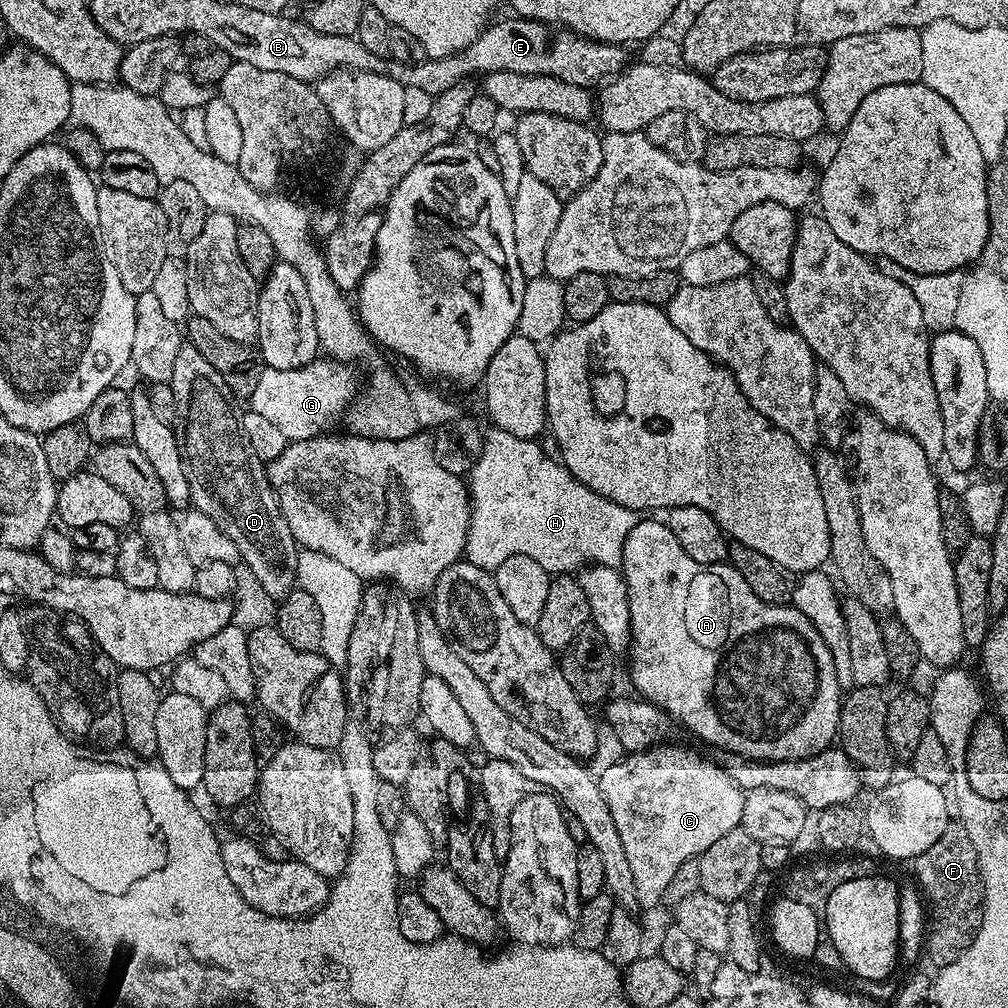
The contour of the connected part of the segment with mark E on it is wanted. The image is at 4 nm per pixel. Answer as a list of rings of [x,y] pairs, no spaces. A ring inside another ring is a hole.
[[[511,19],[500,20],[497,24],[489,23],[480,33],[480,37],[470,42],[470,46],[441,60],[424,58],[421,59],[421,64],[416,64],[413,68],[395,62],[389,63],[387,75],[405,88],[418,87],[432,97],[456,87],[457,84],[465,83],[470,78],[467,76],[483,78],[489,72],[553,76],[567,84],[592,90],[601,82],[619,76],[629,63],[628,56],[624,53],[627,51],[621,45],[590,40],[567,30],[557,31],[560,33],[552,40],[551,34],[548,33],[551,32],[549,25],[541,24],[539,20]]]

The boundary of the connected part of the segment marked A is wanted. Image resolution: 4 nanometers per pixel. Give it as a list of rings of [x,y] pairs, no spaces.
[[[637,519],[634,530],[626,534],[626,542],[622,546],[622,558],[620,559],[619,571],[624,578],[624,584],[628,587],[629,602],[629,626],[630,650],[632,648],[632,660],[636,665],[632,668],[632,684],[637,688],[643,699],[659,706],[669,717],[681,720],[694,735],[700,740],[705,740],[708,744],[713,744],[716,748],[725,748],[723,751],[737,756],[747,756],[749,760],[801,760],[807,756],[813,756],[826,749],[837,739],[840,726],[840,705],[842,703],[842,689],[838,682],[838,670],[834,666],[832,652],[822,642],[822,634],[812,625],[812,620],[805,616],[800,616],[800,680],[788,680],[788,664],[780,660],[784,652],[780,649],[780,644],[776,641],[776,632],[772,629],[773,605],[762,602],[754,590],[738,574],[738,570],[732,567],[731,563],[722,564],[699,564],[682,550],[682,545],[674,534],[670,534],[667,523],[660,520]]]

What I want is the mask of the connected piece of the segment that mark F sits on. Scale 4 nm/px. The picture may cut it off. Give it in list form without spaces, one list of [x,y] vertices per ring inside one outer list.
[[[949,823],[942,838],[938,838],[930,850],[916,857],[914,867],[915,883],[930,909],[926,916],[924,944],[932,944],[932,956],[946,967],[972,945],[982,926],[984,913],[984,887],[978,854],[974,854],[974,842],[970,842],[970,834],[966,834],[963,823]]]

